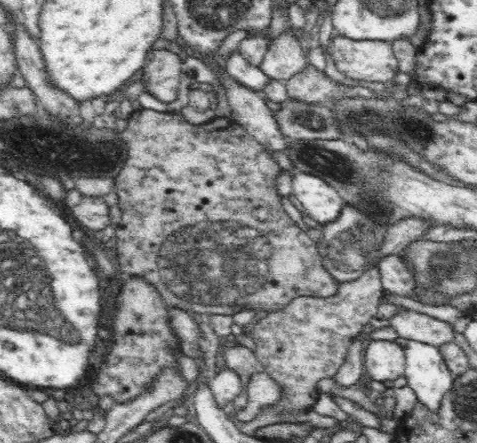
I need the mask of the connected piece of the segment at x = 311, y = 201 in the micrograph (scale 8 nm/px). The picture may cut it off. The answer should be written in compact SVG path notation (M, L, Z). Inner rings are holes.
M298 172L293 177L292 193L301 201L303 211L321 224L335 221L344 206L341 194L323 178Z

